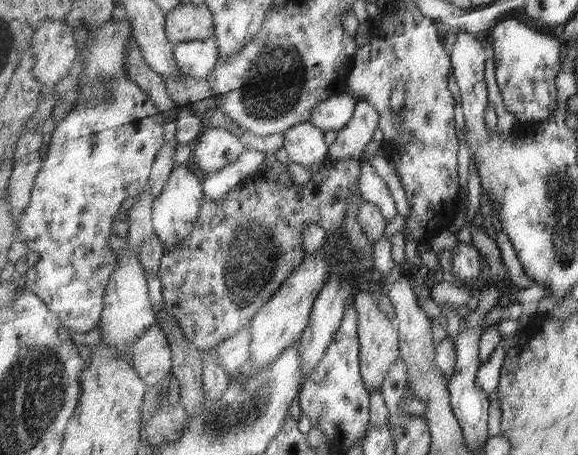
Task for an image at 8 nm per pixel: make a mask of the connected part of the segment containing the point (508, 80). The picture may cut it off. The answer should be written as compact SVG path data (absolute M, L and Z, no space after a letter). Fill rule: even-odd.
M517 19L503 20L493 27L493 48L494 48L494 61L495 61L495 76L497 84L499 85L500 93L504 100L504 106L506 111L514 114L518 121L521 122L543 122L550 119L558 107L558 84L556 79L558 78L559 72L562 70L562 54L561 54L561 40L560 38L554 37L547 33L543 33L541 28L534 29L534 25L525 25L525 23L518 21Z

